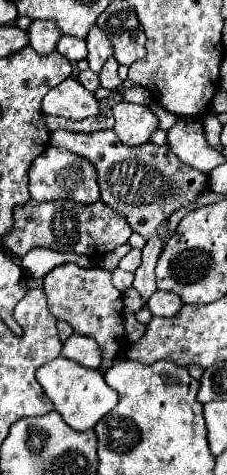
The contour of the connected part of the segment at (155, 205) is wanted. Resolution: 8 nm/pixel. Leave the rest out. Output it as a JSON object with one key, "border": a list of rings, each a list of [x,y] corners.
{"border":[[[112,129],[96,133],[54,131],[50,137],[50,145],[90,159],[98,171],[102,201],[120,211],[132,231],[140,233],[146,241],[156,235],[160,223],[164,223],[174,211],[194,203],[202,193],[210,189],[208,173],[196,171],[194,167],[182,163],[168,145],[142,143],[140,147],[128,147],[120,143]]]}

